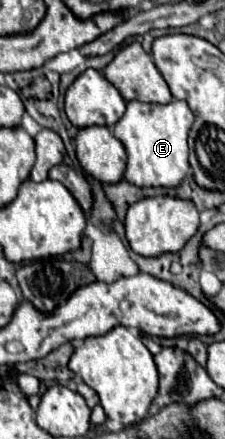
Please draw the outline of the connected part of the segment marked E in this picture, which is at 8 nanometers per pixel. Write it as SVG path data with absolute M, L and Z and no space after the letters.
M138 100L128 102L124 116L112 128L112 134L128 152L124 178L136 186L178 186L190 172L186 140L192 122L192 110L184 104L184 100L172 100L168 104L146 104Z

